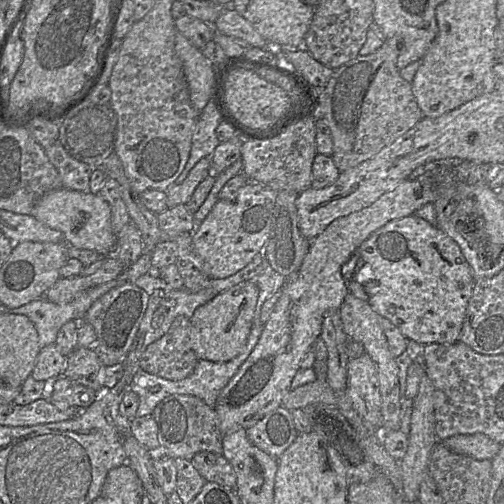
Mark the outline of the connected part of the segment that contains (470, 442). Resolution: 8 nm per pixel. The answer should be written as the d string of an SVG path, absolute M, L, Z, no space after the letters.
M482 433L458 434L441 441L441 443L454 453L476 460L492 460L501 448L500 443Z

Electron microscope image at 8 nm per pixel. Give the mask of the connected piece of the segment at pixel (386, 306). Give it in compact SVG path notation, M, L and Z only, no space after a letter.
M413 214L388 222L362 242L357 253L366 263L360 274L365 278L368 303L377 314L388 319L407 339L422 345L460 341L475 278L459 245L443 230Z

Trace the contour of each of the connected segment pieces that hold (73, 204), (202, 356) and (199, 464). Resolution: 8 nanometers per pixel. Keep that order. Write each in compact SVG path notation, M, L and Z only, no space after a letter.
M62 186L41 196L35 203L31 215L45 225L62 232L64 240L69 245L94 250L100 257L114 255L116 235L111 228L110 208L98 194Z
M252 281L227 289L198 307L189 318L191 347L198 360L227 362L244 349L253 326L259 289Z
M201 451L194 455L191 463L206 482L214 482L225 487L235 488L235 472L222 454Z

